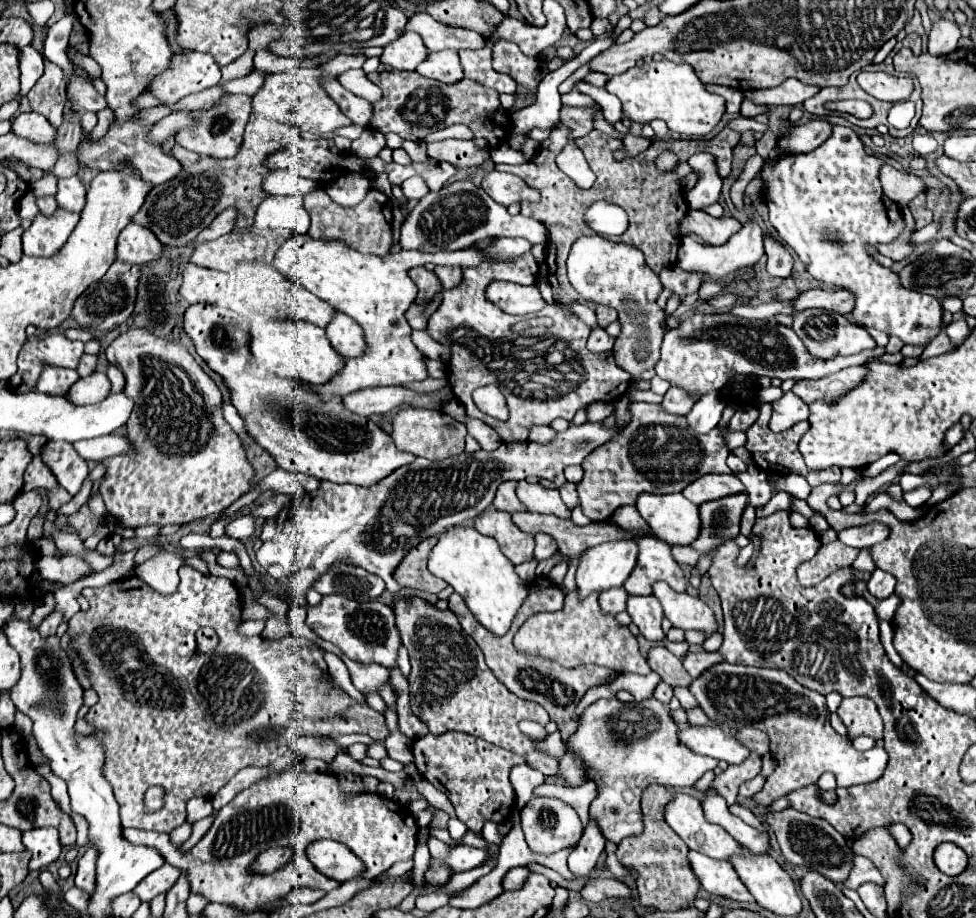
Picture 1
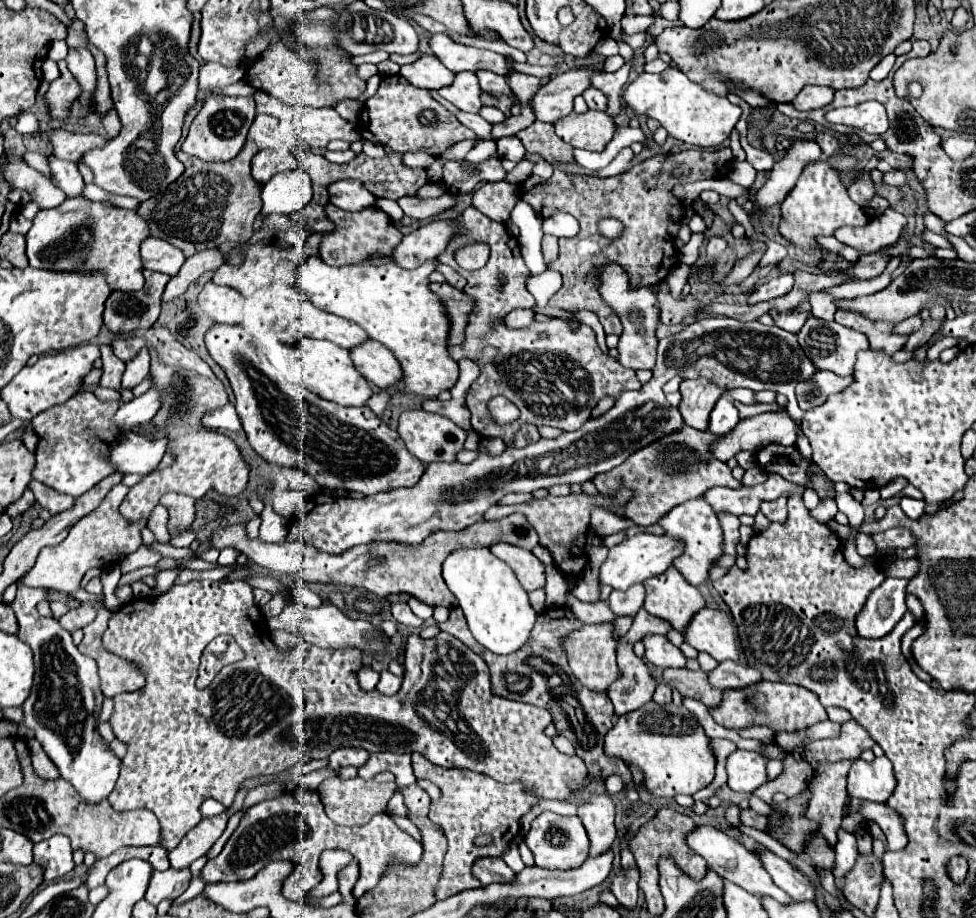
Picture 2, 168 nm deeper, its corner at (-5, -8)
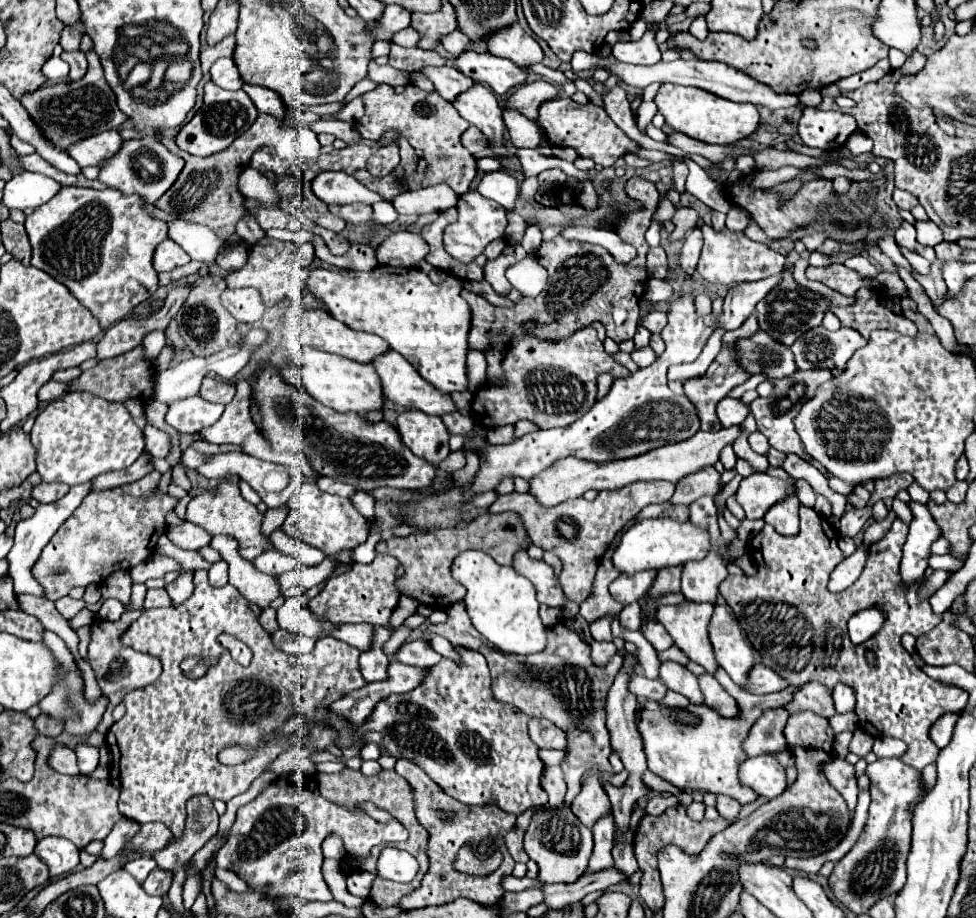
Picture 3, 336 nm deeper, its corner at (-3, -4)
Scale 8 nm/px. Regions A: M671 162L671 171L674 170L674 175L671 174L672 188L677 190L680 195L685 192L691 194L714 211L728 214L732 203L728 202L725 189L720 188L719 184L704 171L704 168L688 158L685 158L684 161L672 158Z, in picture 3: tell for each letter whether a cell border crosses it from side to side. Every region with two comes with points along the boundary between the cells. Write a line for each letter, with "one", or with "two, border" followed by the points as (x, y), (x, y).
A: two, border (684, 160), (688, 169), (684, 182), (685, 191)

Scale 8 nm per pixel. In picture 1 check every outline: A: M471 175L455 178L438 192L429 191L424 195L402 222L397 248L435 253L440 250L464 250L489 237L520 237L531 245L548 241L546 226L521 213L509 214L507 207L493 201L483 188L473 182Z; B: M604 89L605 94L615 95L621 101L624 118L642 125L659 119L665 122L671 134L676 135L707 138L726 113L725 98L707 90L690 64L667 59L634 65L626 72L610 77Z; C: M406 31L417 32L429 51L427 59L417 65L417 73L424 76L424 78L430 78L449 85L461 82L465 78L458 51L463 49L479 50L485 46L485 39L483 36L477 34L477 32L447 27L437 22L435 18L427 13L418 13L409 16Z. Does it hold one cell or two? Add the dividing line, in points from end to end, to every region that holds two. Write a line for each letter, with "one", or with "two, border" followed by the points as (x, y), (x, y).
A: one
B: one
C: two, border (429, 51), (440, 51), (450, 48), (457, 51)

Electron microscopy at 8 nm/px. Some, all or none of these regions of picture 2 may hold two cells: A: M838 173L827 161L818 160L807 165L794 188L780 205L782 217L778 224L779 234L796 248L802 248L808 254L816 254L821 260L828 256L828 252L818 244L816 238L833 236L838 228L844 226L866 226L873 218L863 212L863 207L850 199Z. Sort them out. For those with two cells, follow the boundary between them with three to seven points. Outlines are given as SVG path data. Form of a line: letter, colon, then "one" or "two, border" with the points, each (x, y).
A: one

